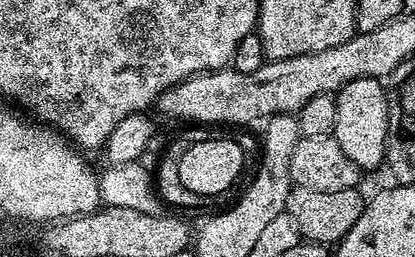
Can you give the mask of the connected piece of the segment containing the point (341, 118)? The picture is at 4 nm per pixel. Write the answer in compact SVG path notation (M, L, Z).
M357 78L334 93L337 122L334 137L356 168L366 170L384 163L387 155L387 90L379 80Z

